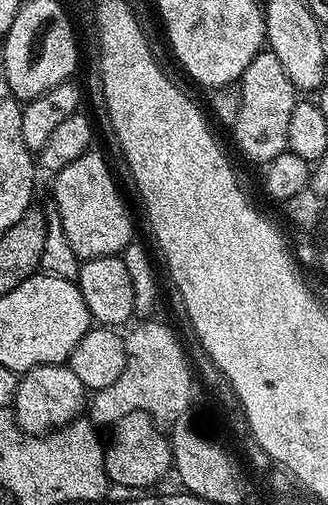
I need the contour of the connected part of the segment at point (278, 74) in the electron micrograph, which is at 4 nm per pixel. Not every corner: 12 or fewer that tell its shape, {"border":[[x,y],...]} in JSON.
{"border":[[265,48],[240,77],[236,146],[267,164],[288,150],[298,91]]}

